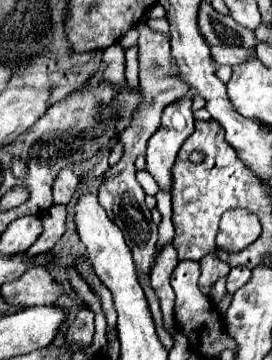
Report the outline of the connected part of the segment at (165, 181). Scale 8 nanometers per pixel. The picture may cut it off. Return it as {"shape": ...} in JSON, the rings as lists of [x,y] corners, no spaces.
{"shape":[[[187,96],[169,104],[163,110],[159,130],[149,138],[147,144],[147,172],[157,180],[159,188],[171,192],[173,178],[171,168],[181,144],[193,134],[195,118]]]}

